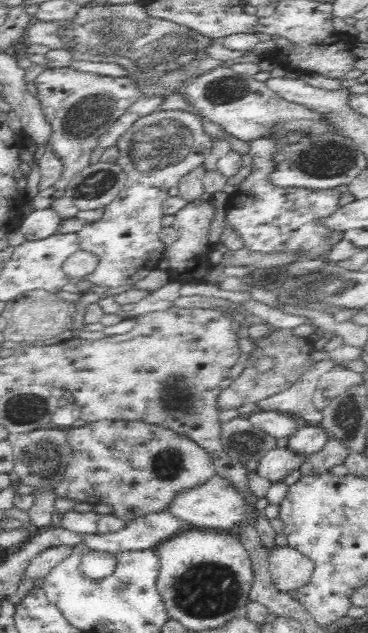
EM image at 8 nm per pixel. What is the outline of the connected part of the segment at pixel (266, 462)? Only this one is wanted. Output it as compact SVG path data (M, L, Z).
M286 447L276 448L261 457L256 472L271 483L278 483L284 481L284 478L288 477L292 471L299 470L304 461L306 458L297 457Z

